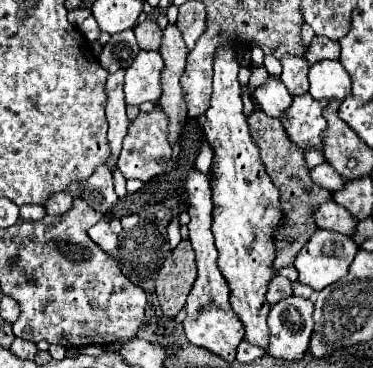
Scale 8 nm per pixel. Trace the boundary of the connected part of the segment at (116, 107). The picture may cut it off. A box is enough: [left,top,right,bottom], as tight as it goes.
[107,71,127,171]

